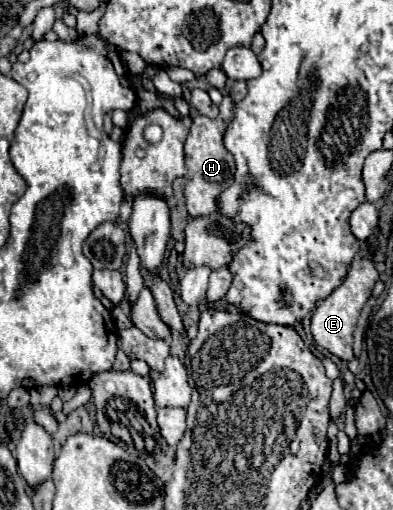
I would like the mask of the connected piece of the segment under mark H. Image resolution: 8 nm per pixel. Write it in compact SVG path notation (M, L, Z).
M224 94L224 100L220 104L220 114L216 118L208 118L208 116L194 116L190 134L184 142L184 150L186 150L186 186L184 186L184 196L186 196L186 206L188 206L188 214L192 218L196 216L208 216L218 208L218 196L234 182L234 172L236 172L236 164L232 154L224 148L224 132L230 124L233 117L234 102L230 98L230 94Z

